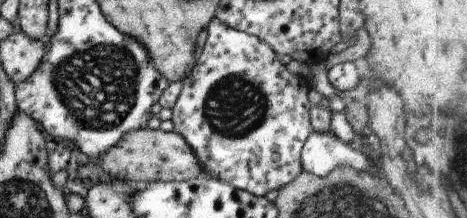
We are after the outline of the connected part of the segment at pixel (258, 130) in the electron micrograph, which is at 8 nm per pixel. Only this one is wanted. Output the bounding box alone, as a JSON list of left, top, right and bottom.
[171,18,311,196]

